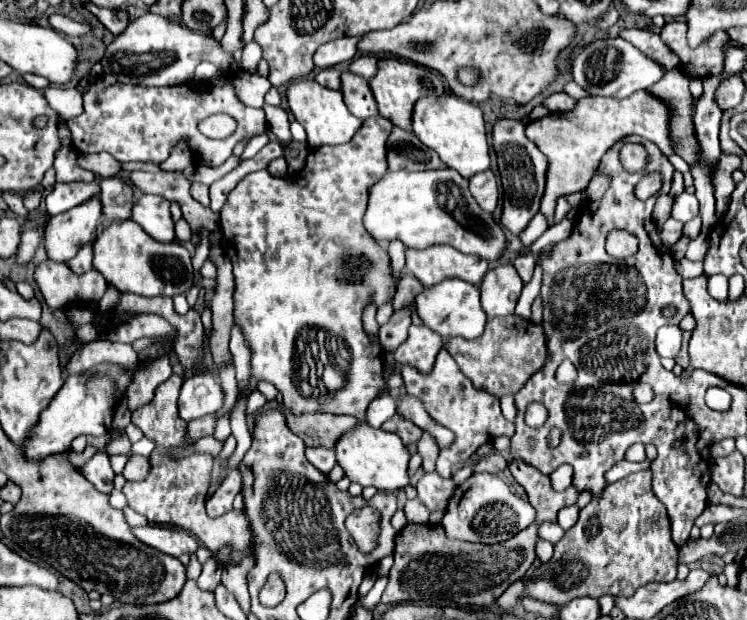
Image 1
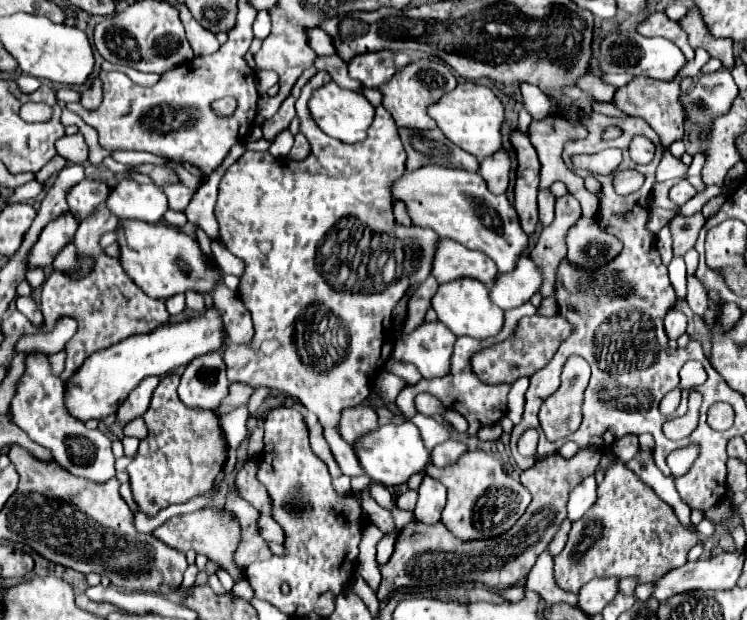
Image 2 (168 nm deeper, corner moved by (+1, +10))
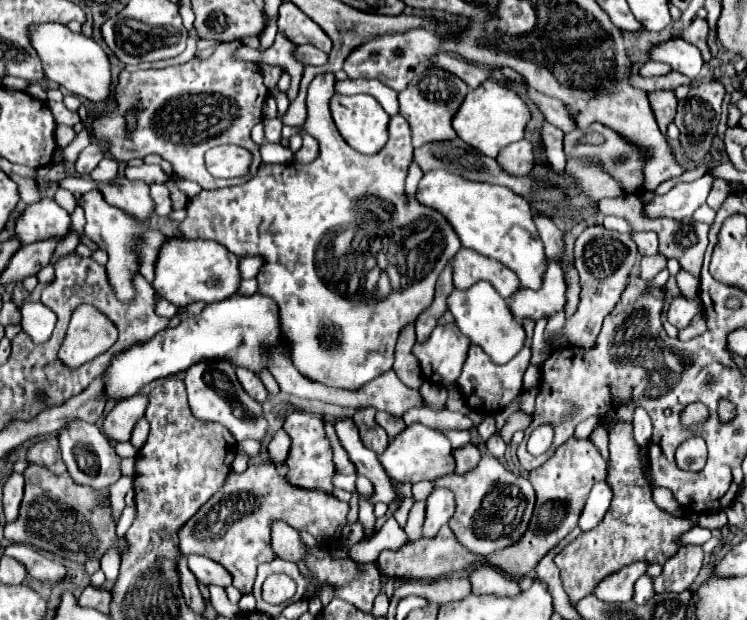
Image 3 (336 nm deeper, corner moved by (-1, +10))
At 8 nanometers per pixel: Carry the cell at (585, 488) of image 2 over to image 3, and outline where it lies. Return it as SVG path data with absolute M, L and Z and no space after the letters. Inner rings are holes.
M608 482L594 484L594 488L586 500L584 512L580 516L580 522L578 522L580 530L588 532L588 530L596 528L600 524L600 518L604 518L604 514L608 512L610 502L612 502L612 488L608 486Z

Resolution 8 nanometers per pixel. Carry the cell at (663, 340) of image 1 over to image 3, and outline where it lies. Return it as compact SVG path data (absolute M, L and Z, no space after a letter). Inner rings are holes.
M676 296L668 308L668 322L674 324L676 328L684 328L700 310L702 310L700 300L688 300L684 296Z

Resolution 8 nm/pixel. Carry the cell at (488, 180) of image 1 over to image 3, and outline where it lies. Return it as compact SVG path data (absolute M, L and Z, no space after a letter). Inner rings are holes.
M526 138L520 140L520 142L514 142L514 144L506 146L498 154L496 160L510 174L516 174L516 176L528 174L534 168L534 144Z

